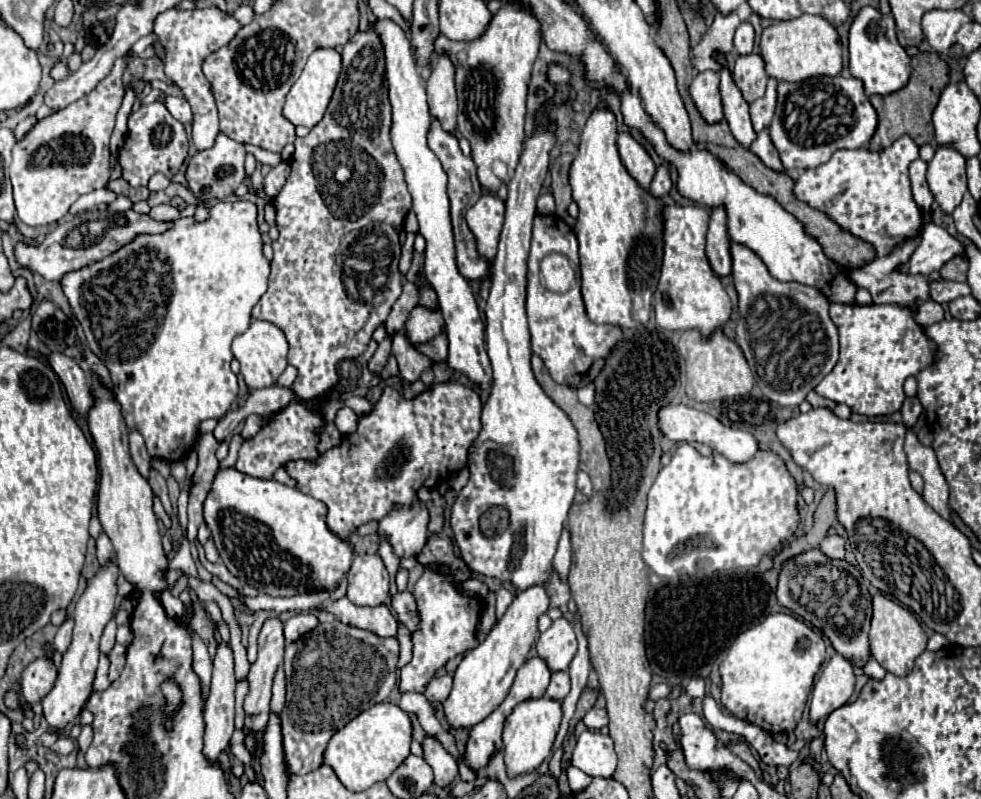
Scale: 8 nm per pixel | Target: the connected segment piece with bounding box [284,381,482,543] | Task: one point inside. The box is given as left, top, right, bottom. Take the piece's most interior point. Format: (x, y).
(402, 444)

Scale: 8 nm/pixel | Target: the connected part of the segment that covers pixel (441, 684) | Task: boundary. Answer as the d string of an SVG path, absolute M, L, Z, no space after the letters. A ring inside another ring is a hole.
M442 675L442 677L434 677L426 689L426 697L428 701L432 703L442 703L446 701L446 697L450 695L450 689L452 689L452 677L450 675Z

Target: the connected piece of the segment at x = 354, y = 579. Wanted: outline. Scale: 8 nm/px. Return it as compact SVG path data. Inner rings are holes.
M378 553L356 555L348 579L348 599L356 605L380 605L388 599L390 575Z

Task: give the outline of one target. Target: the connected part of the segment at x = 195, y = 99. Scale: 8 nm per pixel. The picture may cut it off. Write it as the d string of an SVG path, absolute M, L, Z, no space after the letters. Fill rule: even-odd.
M208 7L208 9L168 9L166 13L160 13L154 19L154 35L158 37L160 45L166 49L164 57L164 73L168 79L172 79L184 93L186 101L194 109L194 123L192 123L192 141L202 149L210 149L214 145L214 139L218 135L218 111L216 111L216 101L210 83L206 81L202 73L202 63L204 59L218 51L222 45L230 43L236 35L236 31L242 25L228 13L220 11L218 7Z

